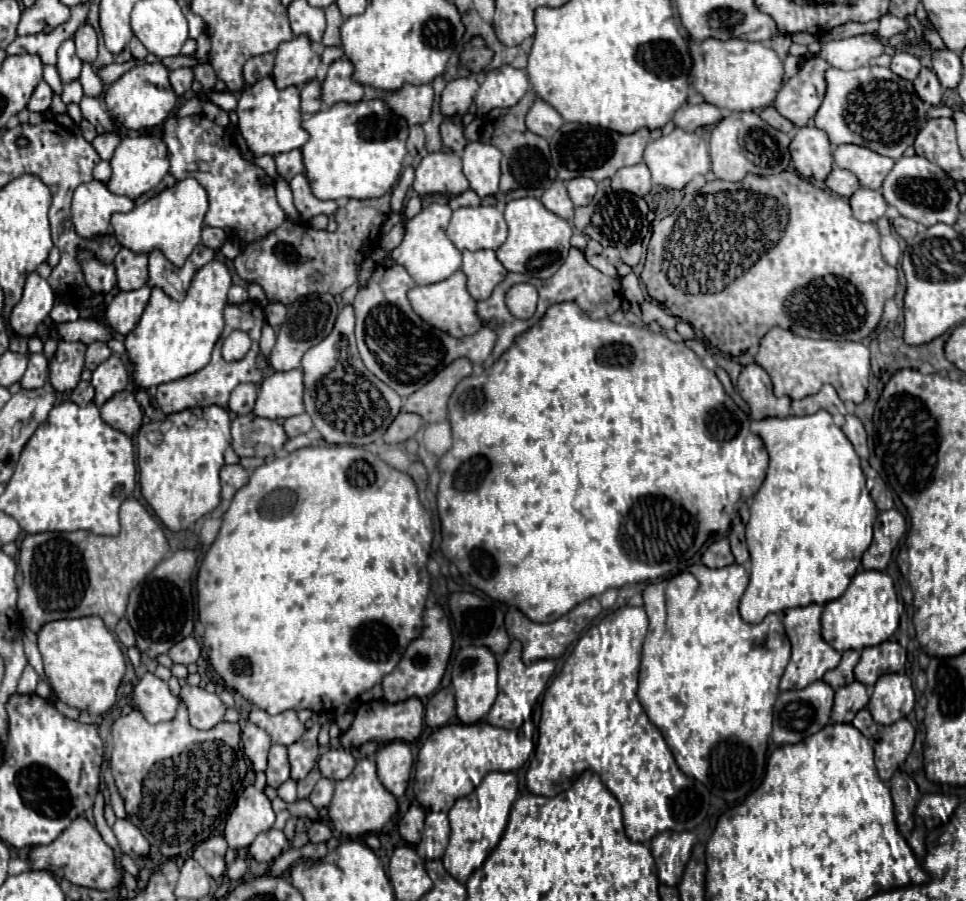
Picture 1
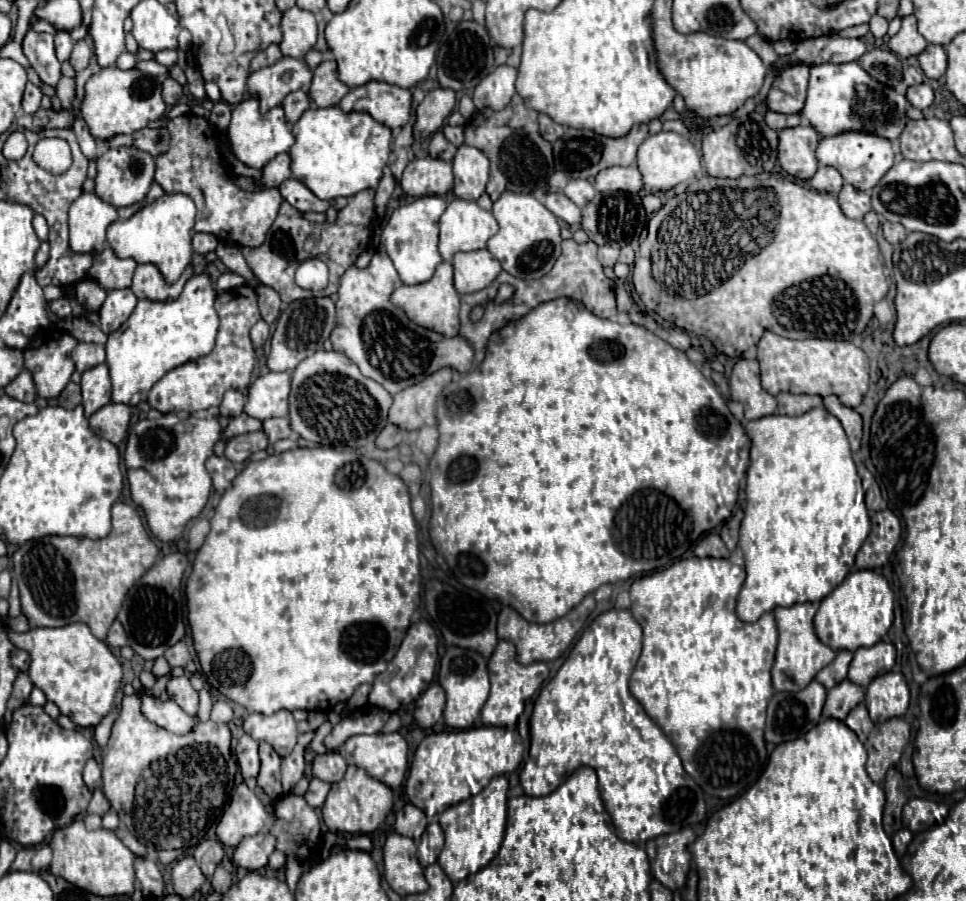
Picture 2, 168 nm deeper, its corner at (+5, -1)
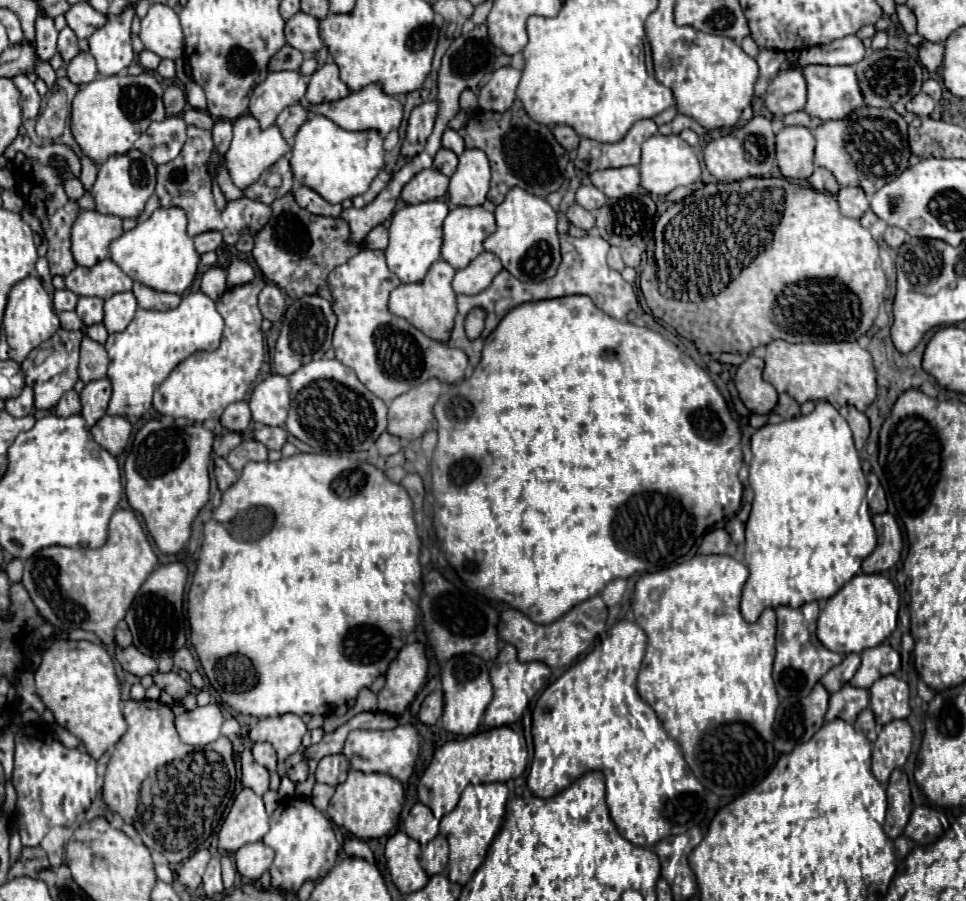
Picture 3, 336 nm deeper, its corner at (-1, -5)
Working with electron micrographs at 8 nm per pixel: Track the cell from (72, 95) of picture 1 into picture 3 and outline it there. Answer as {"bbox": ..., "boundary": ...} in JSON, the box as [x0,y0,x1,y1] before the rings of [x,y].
{"bbox":[36,18,58,62],"boundary":[[[38,18],[36,20],[36,56],[40,62],[50,62],[58,54],[56,38],[58,38],[58,30],[54,28],[52,18]]]}

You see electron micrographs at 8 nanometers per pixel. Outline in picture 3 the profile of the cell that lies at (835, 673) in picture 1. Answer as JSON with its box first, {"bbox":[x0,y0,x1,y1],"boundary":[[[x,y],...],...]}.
{"bbox":[822,654,860,694],"boundary":[[[848,654],[844,660],[842,660],[842,664],[838,664],[838,666],[834,666],[832,670],[828,670],[824,676],[822,676],[822,684],[824,684],[824,688],[828,688],[828,692],[832,694],[832,692],[838,692],[852,676],[854,676],[854,672],[858,670],[858,666],[860,666],[860,656],[858,654]]]}

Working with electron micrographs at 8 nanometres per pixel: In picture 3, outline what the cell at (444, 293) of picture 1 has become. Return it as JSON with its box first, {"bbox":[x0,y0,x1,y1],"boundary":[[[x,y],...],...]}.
{"bbox":[388,260,456,342],"boundary":[[[436,260],[436,264],[432,264],[422,284],[400,284],[396,290],[392,290],[388,302],[390,312],[406,318],[412,326],[422,330],[426,336],[440,342],[448,342],[456,318],[456,294],[452,290],[454,274],[456,270],[446,260]]]}

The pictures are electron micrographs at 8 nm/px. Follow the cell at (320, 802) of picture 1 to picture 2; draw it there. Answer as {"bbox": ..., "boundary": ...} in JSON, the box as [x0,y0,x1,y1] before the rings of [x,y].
{"bbox":[304,778,330,808],"boundary":[[[312,778],[312,780],[310,780],[310,788],[308,788],[308,792],[304,794],[304,798],[306,798],[306,802],[308,802],[312,808],[320,808],[320,806],[324,804],[328,792],[330,792],[330,784],[328,784],[328,782],[318,780],[318,778]]]}

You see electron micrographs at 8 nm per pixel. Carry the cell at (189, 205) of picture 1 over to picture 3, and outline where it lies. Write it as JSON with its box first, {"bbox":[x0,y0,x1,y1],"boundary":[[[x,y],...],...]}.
{"bbox":[110,206,200,294],"boundary":[[[160,206],[148,220],[124,232],[110,244],[110,258],[116,260],[116,264],[120,264],[120,268],[132,276],[132,280],[140,280],[142,284],[148,284],[160,292],[184,294],[190,288],[200,262],[200,256],[194,250],[194,242],[186,234],[186,226],[188,216],[182,208]]]}

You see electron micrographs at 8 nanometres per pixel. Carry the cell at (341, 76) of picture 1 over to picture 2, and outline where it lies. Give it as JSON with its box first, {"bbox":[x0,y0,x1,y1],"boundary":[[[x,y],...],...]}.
{"bbox":[308,60,350,108],"boundary":[[[330,60],[316,66],[308,88],[308,96],[310,100],[316,102],[316,106],[326,108],[326,106],[336,106],[348,90],[350,88],[338,80],[336,62]]]}

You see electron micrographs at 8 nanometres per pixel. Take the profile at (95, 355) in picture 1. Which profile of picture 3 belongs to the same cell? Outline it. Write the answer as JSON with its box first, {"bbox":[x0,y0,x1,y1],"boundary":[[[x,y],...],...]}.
{"bbox":[78,336,110,382],"boundary":[[[86,336],[82,340],[82,348],[80,348],[80,366],[78,366],[80,380],[92,382],[92,380],[104,378],[106,370],[108,370],[108,362],[110,360],[108,360],[104,346]]]}

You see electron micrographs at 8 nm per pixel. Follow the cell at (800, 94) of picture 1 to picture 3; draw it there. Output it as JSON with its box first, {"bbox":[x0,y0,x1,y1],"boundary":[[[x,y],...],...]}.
{"bbox":[766,68,806,116],"boundary":[[[800,68],[780,70],[766,90],[766,108],[774,116],[786,116],[806,106],[806,80]]]}

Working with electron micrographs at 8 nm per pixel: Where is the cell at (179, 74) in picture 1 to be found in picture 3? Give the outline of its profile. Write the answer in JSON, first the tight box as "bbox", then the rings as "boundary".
{"bbox":[164,84,186,116],"boundary":[[[168,84],[164,90],[164,106],[166,106],[166,114],[168,116],[178,116],[184,112],[186,106],[186,96],[184,90],[176,84]]]}

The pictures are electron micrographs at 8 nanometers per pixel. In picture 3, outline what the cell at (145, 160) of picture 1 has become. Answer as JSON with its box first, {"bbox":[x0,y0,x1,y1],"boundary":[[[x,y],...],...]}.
{"bbox":[92,150,156,218],"boundary":[[[130,150],[126,154],[110,156],[104,164],[100,164],[98,178],[92,186],[96,210],[120,218],[136,218],[144,210],[146,200],[154,194],[154,184],[156,184],[156,164],[144,152]]]}

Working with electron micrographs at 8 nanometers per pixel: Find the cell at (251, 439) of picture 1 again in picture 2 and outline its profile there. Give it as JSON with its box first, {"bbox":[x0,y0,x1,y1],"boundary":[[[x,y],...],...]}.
{"bbox":[224,432,268,464],"boundary":[[[262,432],[258,434],[244,434],[244,436],[236,436],[228,442],[226,450],[224,450],[224,456],[230,458],[232,462],[240,464],[242,460],[248,460],[250,454],[258,452],[258,450],[266,450],[268,446],[268,440]]]}

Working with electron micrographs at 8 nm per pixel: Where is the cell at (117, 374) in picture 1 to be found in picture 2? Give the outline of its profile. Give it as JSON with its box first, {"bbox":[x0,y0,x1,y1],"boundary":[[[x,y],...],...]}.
{"bbox":[82,364,112,418],"boundary":[[[98,364],[82,374],[82,406],[84,416],[90,418],[98,408],[110,402],[112,384],[106,364]]]}

